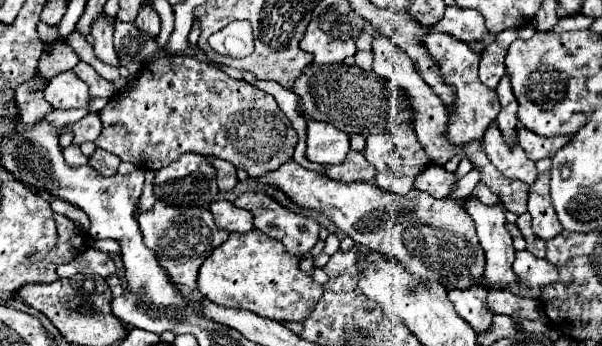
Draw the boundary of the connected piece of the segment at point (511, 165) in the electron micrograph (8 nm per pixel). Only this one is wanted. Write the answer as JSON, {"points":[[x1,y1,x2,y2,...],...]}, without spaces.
{"points":[[495,123,489,125,483,137,483,149,489,157,489,161,509,179,519,179,527,185,531,185,537,179,535,161,531,161,521,147,509,147,505,145,505,139,501,137,501,131]]}

